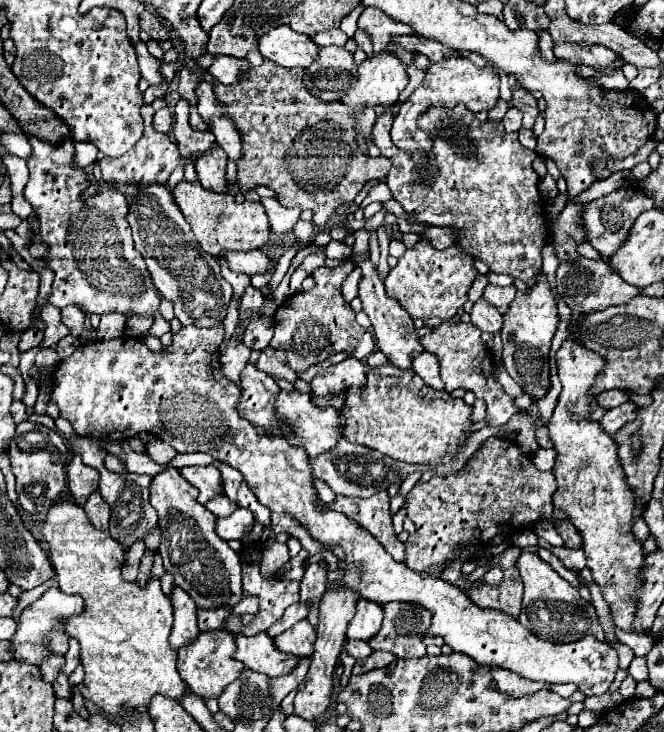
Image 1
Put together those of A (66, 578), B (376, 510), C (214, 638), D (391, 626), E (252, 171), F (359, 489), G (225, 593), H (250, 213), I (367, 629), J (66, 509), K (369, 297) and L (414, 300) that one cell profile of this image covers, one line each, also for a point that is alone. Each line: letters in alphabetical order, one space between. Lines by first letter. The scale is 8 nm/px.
A J
B
C
D
E
F
G
H
I
K
L

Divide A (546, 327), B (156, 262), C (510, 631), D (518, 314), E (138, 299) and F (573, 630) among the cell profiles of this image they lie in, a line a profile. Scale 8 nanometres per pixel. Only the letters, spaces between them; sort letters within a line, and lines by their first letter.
A D
B
C
E
F

